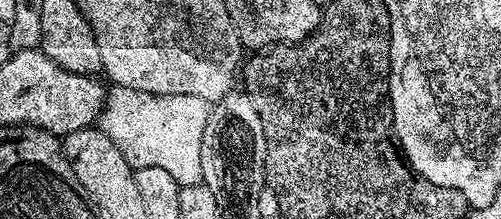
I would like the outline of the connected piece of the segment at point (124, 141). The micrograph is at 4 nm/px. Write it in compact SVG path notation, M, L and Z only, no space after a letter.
M112 85L106 93L106 104L104 110L100 112L98 128L116 144L118 151L122 151L124 158L132 164L133 170L138 170L142 167L162 167L166 171L170 171L170 175L174 175L174 179L179 185L199 185L202 181L202 135L206 131L209 112L210 102L206 99L198 99L198 95L158 95L157 93L147 93L146 91L134 91L130 87L122 87L121 85Z

